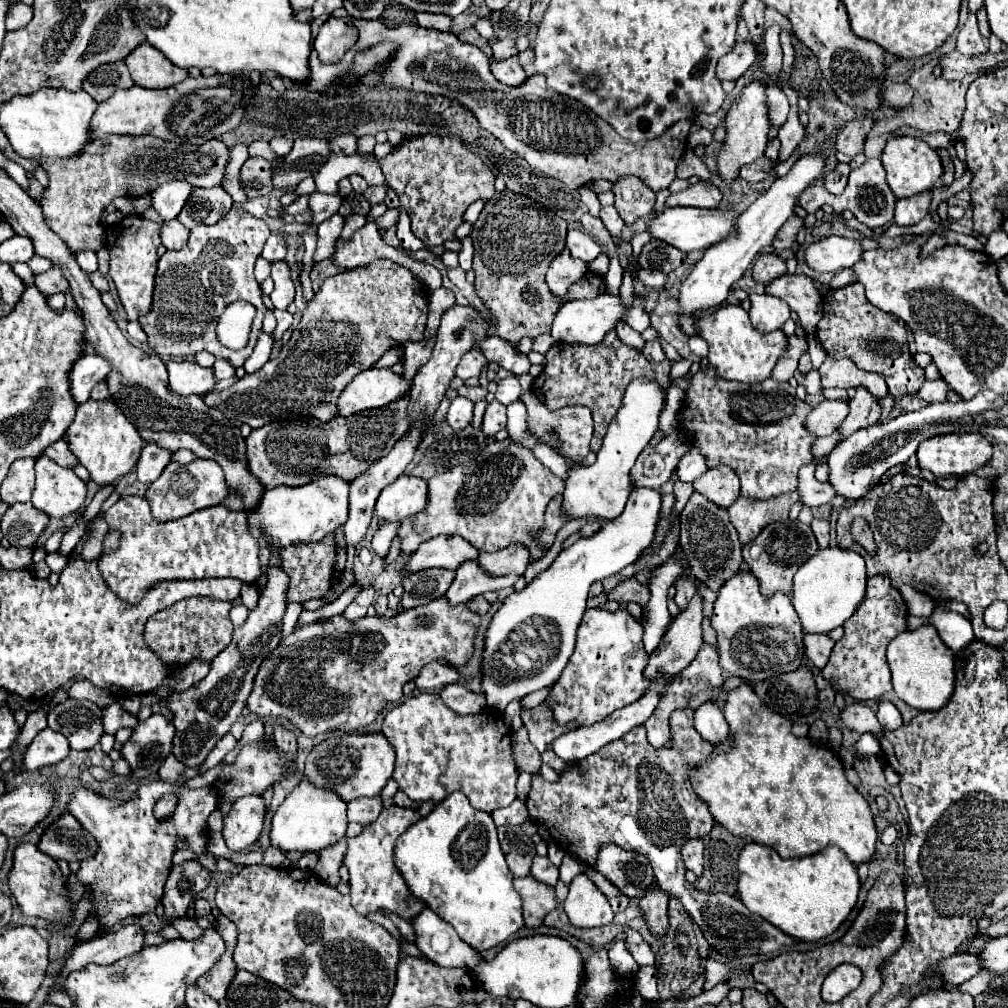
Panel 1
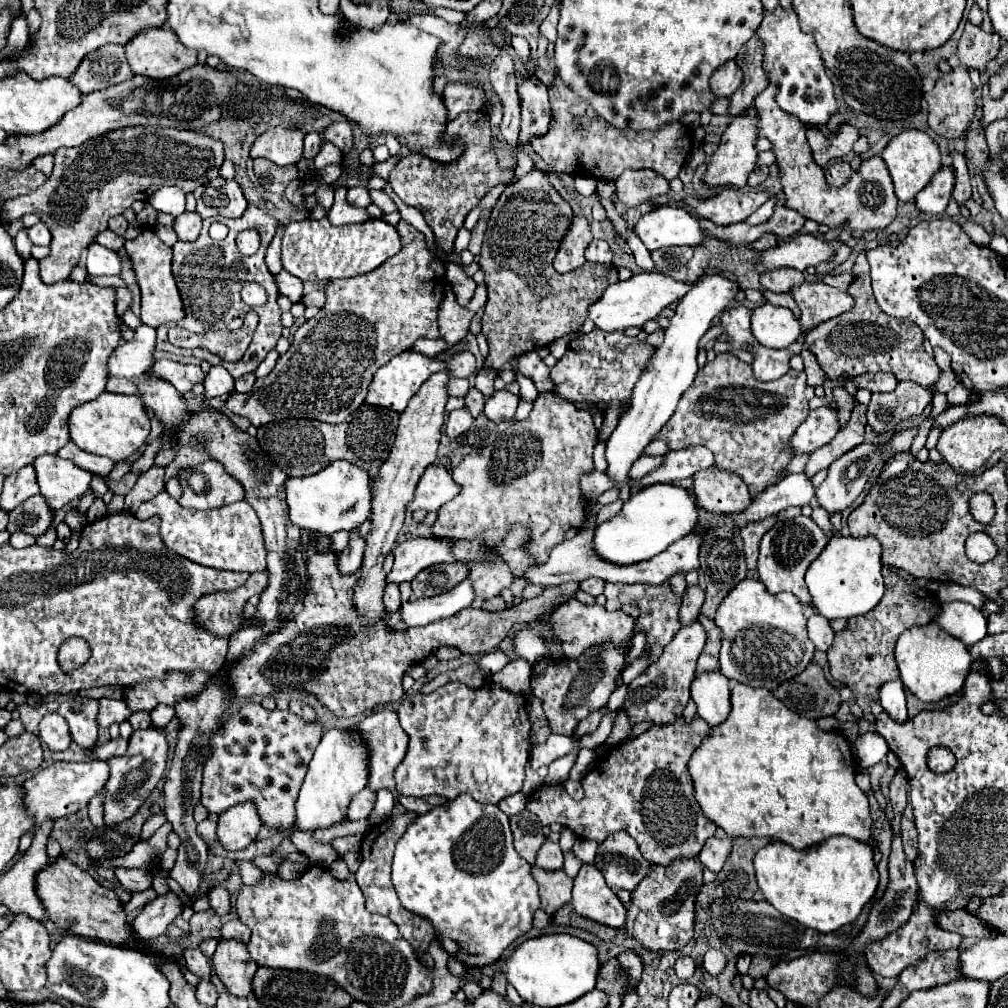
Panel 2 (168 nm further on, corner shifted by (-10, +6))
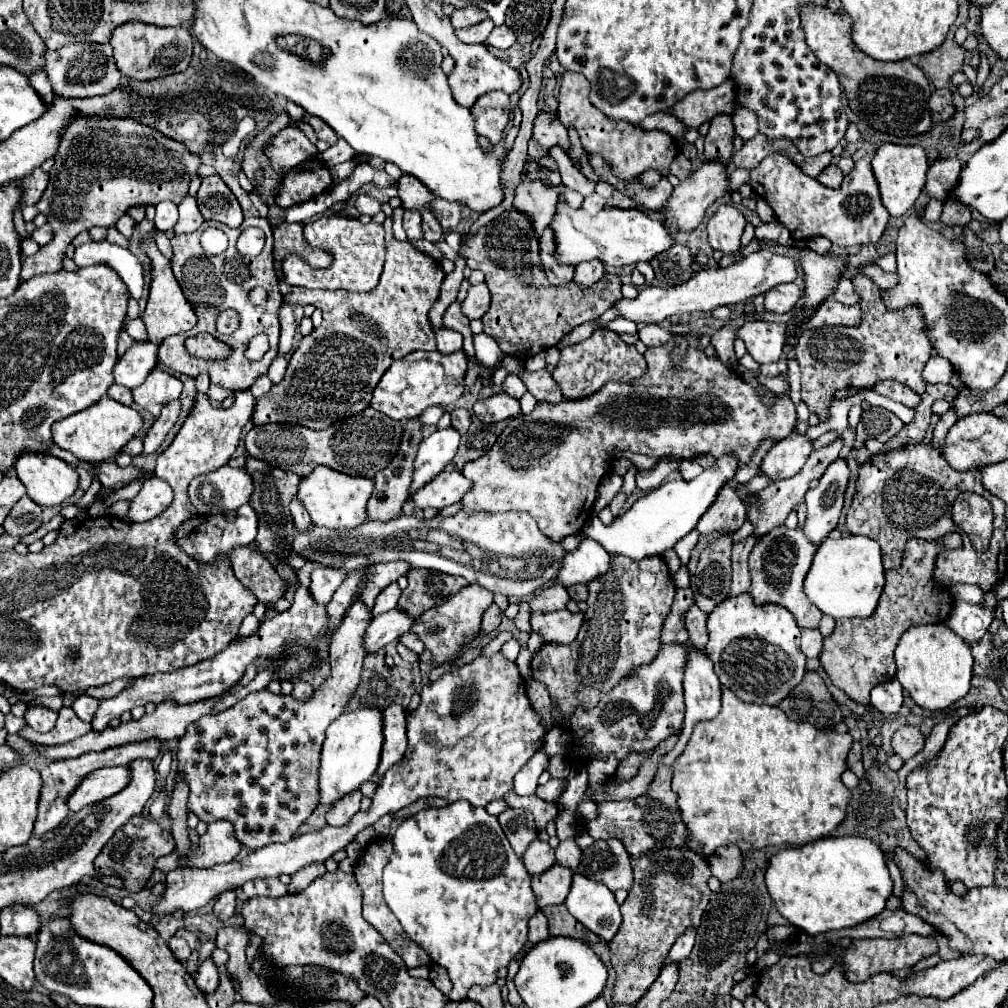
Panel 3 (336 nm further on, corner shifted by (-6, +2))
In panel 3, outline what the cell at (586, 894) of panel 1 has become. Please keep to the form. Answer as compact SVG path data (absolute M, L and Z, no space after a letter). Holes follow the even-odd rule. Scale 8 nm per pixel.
M574 874L566 906L580 924L606 942L616 936L622 924L614 894L604 884L594 882L582 874Z

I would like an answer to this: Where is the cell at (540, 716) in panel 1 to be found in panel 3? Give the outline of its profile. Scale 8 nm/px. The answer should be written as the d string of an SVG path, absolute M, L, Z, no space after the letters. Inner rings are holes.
M612 556L610 570L588 582L588 608L574 642L546 642L532 658L532 676L544 682L564 716L576 706L592 708L608 690L628 676L632 666L648 664L660 650L662 622L674 600L674 582L664 558L634 562Z

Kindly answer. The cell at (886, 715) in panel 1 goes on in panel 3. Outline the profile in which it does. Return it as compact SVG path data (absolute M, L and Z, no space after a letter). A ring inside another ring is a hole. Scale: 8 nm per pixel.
M894 678L894 680L888 680L884 684L878 684L872 690L870 706L874 710L886 714L886 716L898 714L900 706L902 706L902 686L900 686L900 682Z

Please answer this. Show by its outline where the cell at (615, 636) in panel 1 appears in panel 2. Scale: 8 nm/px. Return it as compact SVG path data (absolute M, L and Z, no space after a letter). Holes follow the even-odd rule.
M572 598L564 606L560 606L552 614L550 620L552 620L556 636L562 642L562 648L564 648L564 654L568 660L576 660L580 654L586 652L586 648L604 646L606 642L610 642L614 648L630 648L630 642L634 638L634 628L636 628L636 618L632 618L624 610L608 612L604 606L598 606L598 604L586 606L586 604L578 602L576 598Z

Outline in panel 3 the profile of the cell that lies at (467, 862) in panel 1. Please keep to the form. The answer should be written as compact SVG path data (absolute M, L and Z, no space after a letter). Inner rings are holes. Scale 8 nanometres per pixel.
M454 802L444 808L426 808L406 818L392 836L394 854L384 868L384 900L396 914L408 938L426 950L434 964L448 970L452 980L450 1000L464 1000L470 986L490 986L496 972L524 948L528 920L538 912L530 888L530 874L514 854L498 820L482 808L482 824L468 802Z

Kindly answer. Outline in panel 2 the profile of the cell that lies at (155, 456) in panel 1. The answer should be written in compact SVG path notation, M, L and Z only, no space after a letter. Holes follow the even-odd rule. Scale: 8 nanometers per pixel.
M152 466L138 478L136 486L126 494L126 510L134 512L142 502L154 498L160 490L164 490L164 466Z

